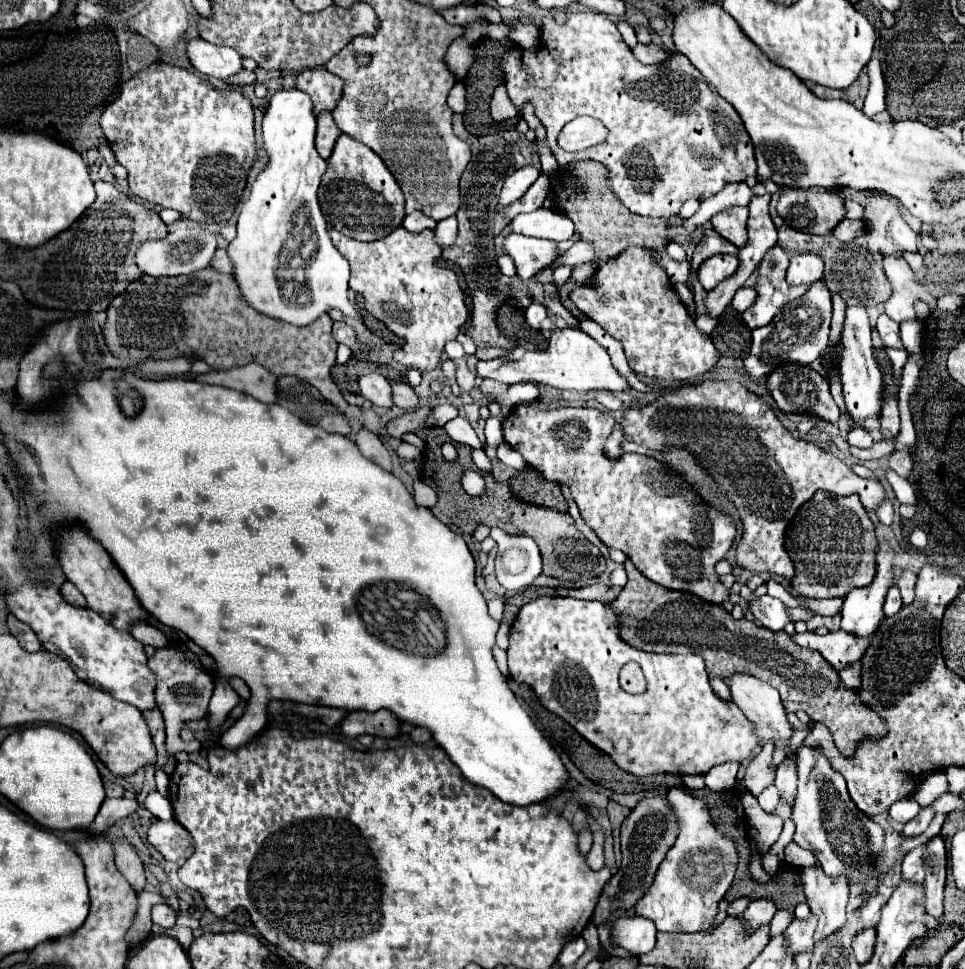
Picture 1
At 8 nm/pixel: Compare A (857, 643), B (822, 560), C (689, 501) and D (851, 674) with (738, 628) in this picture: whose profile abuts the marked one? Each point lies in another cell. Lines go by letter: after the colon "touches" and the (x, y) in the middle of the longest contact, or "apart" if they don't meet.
A: touches (815, 650)
B: apart
C: touches (670, 588)
D: touches (844, 685)

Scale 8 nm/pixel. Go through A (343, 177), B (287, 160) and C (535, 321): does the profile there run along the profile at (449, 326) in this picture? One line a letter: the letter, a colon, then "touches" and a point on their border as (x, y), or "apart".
A: touches (359, 240)
B: touches (340, 254)
C: apart

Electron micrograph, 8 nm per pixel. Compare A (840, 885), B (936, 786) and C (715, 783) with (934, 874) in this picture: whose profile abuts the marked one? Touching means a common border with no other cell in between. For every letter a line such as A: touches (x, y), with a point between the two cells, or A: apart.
A: apart
B: apart
C: apart

